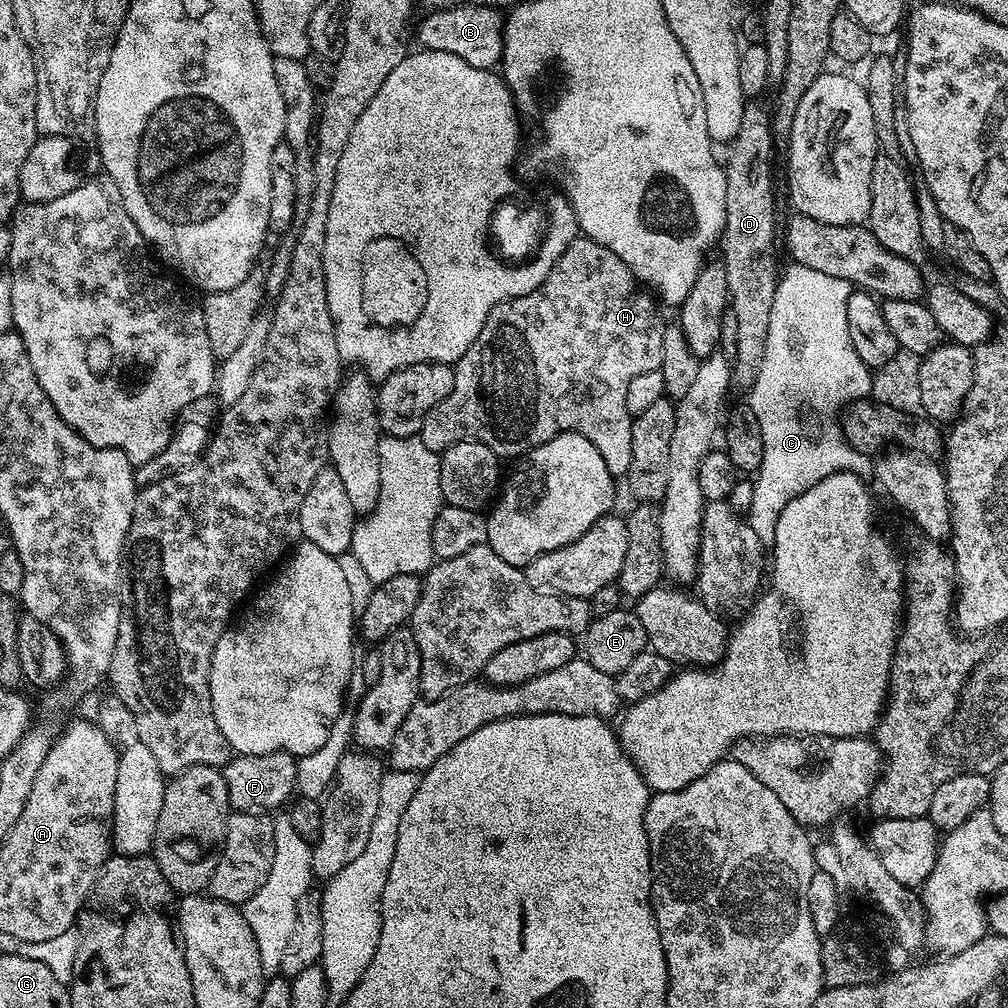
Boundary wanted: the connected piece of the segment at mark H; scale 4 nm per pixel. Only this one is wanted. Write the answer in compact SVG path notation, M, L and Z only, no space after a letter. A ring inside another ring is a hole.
M587 238L573 240L571 246L562 254L562 258L558 258L558 262L554 262L554 266L550 270L550 274L546 274L542 286L538 286L530 294L522 294L498 302L494 306L494 310L490 310L478 338L474 338L474 342L466 350L466 354L462 354L462 358L456 361L454 365L452 393L442 402L438 402L438 406L434 406L428 411L427 416L419 421L418 439L430 451L437 454L443 454L450 445L463 440L477 440L490 446L490 450L494 450L496 456L520 458L527 454L531 448L545 444L559 432L577 432L595 446L598 454L602 454L602 458L606 462L606 470L610 470L613 478L627 477L630 470L630 458L632 457L632 422L634 417L626 410L626 386L630 386L630 378L634 378L634 374L659 372L662 366L663 332L666 324L664 320L660 321L660 316L656 313L655 303L657 304L657 301L641 287L636 277L626 266L626 262L622 262L622 258L618 258L618 254L614 254L606 246Z

